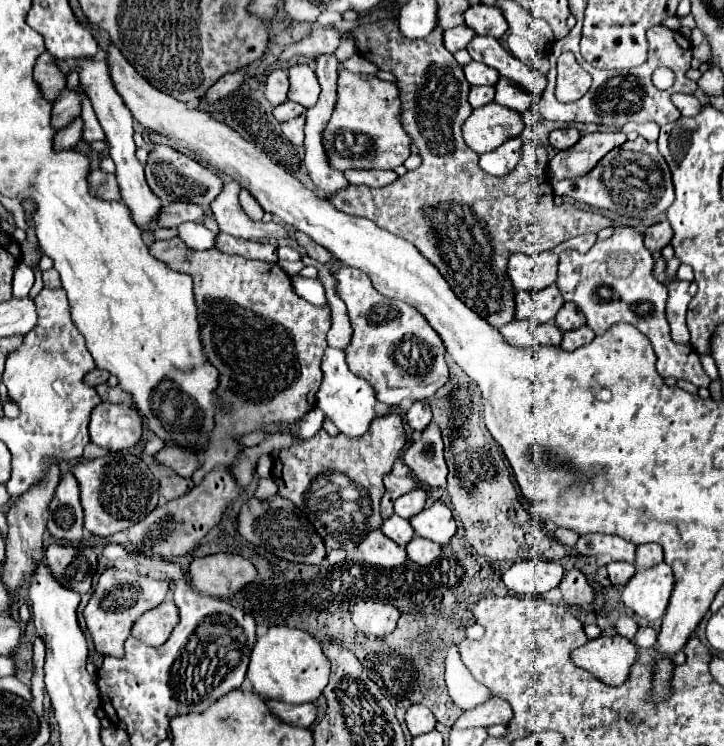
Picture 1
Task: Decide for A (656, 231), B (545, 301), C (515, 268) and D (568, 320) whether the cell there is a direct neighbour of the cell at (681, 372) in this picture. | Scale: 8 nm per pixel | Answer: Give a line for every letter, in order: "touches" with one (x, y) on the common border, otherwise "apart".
A: touches (644, 244)
B: touches (560, 292)
C: touches (557, 263)
D: touches (579, 309)

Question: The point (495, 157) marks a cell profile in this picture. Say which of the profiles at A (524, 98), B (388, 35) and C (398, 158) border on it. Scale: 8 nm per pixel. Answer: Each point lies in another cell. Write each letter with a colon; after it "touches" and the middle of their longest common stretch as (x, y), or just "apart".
A: apart
B: touches (499, 175)
C: apart

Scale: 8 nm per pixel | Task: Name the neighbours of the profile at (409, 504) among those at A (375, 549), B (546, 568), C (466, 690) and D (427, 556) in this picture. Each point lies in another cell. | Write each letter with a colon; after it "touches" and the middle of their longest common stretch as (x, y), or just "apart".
A: apart
B: apart
C: apart
D: apart

